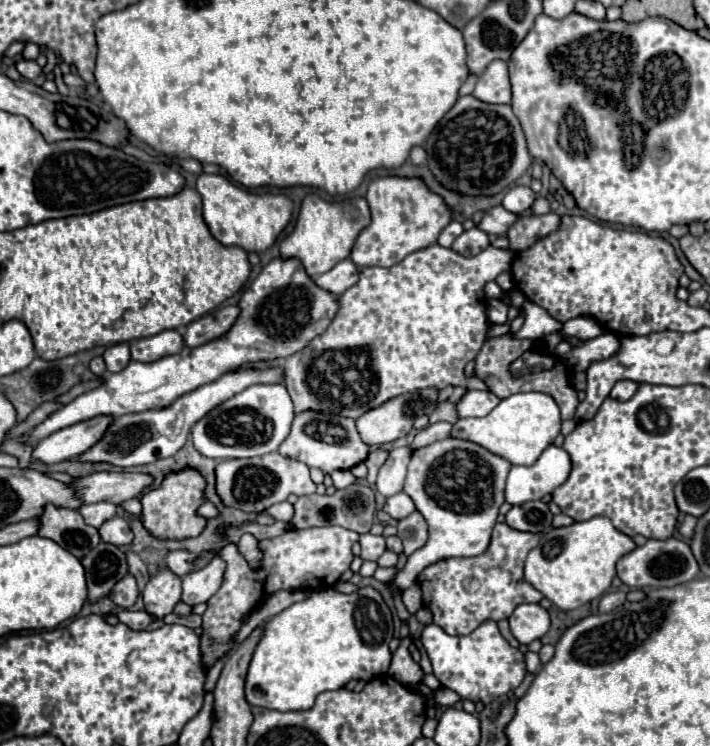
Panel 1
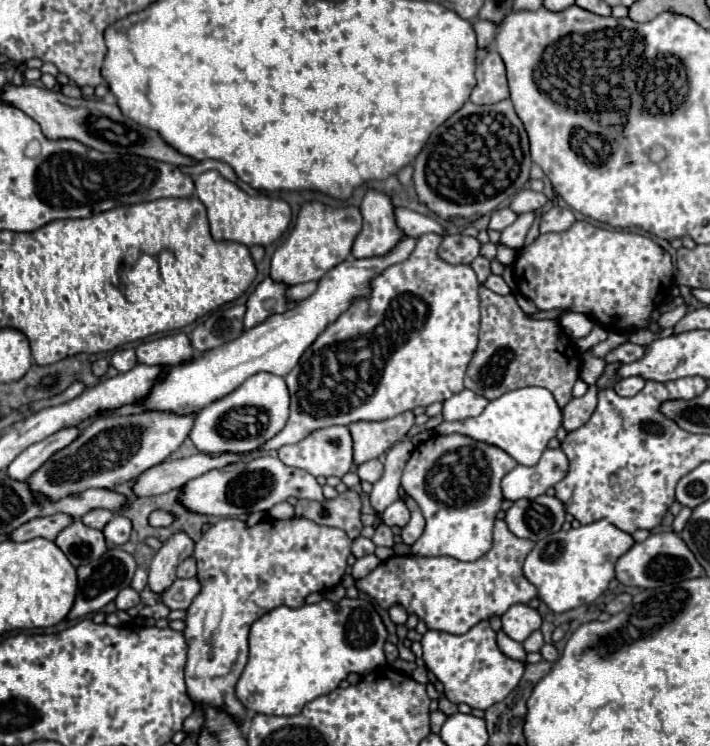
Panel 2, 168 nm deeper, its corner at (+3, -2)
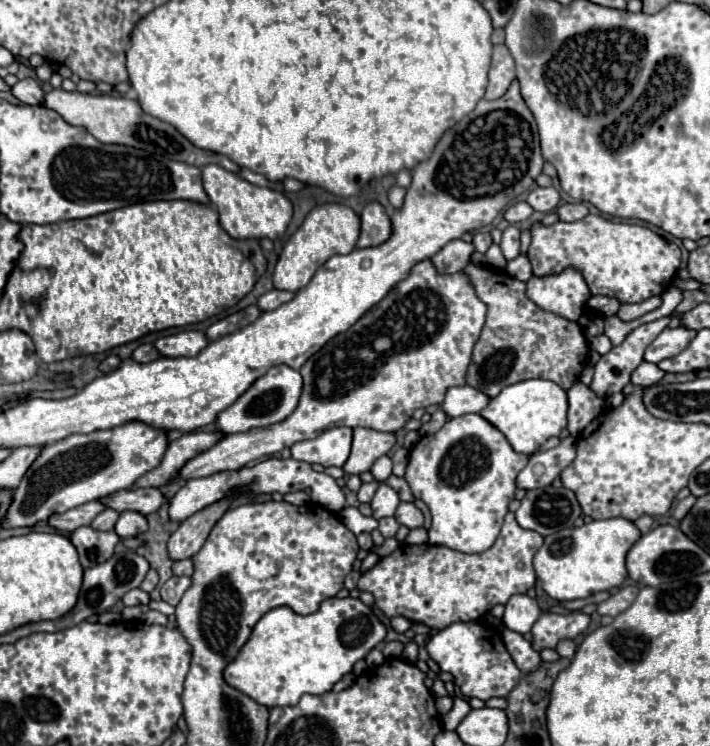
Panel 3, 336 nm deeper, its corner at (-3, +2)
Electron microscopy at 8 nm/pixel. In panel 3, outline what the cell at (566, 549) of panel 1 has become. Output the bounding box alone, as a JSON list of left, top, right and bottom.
[533,518,641,600]

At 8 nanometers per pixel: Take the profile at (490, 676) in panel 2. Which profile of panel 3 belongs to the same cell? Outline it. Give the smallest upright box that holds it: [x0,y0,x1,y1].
[425,622,521,700]

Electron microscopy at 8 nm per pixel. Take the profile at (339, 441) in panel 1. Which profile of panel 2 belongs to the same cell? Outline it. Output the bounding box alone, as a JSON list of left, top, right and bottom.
[277,426,353,478]

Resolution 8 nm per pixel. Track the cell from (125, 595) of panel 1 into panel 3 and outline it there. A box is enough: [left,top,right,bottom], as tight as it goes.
[123,588,151,606]

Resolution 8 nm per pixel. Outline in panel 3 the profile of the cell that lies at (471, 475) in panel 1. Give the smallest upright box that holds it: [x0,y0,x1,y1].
[405,414,527,554]

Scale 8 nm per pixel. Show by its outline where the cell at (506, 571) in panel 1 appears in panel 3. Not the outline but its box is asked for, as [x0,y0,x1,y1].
[357,512,543,630]

